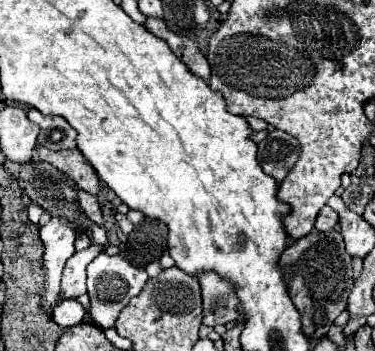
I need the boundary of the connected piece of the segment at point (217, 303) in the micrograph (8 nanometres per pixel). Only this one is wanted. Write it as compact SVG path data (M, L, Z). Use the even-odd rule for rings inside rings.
M206 271L206 275L198 275L198 281L204 305L202 323L208 327L234 323L238 313L234 311L234 307L238 307L238 301L234 299L234 287L230 287L230 283L222 283L222 279L210 271Z

